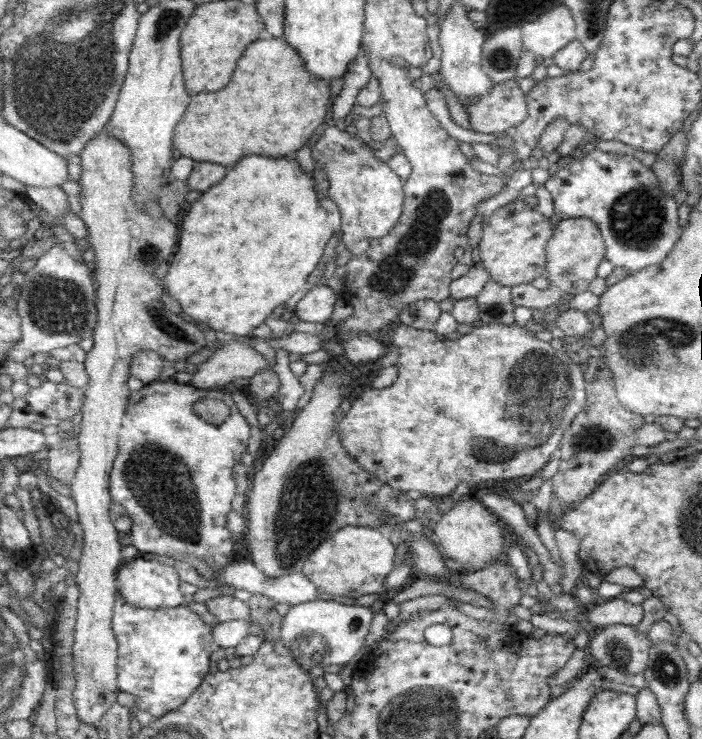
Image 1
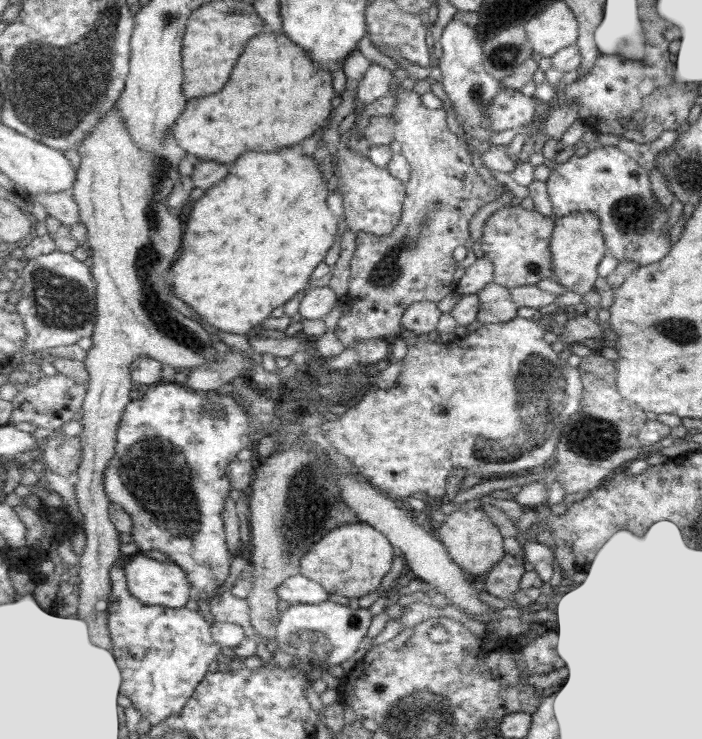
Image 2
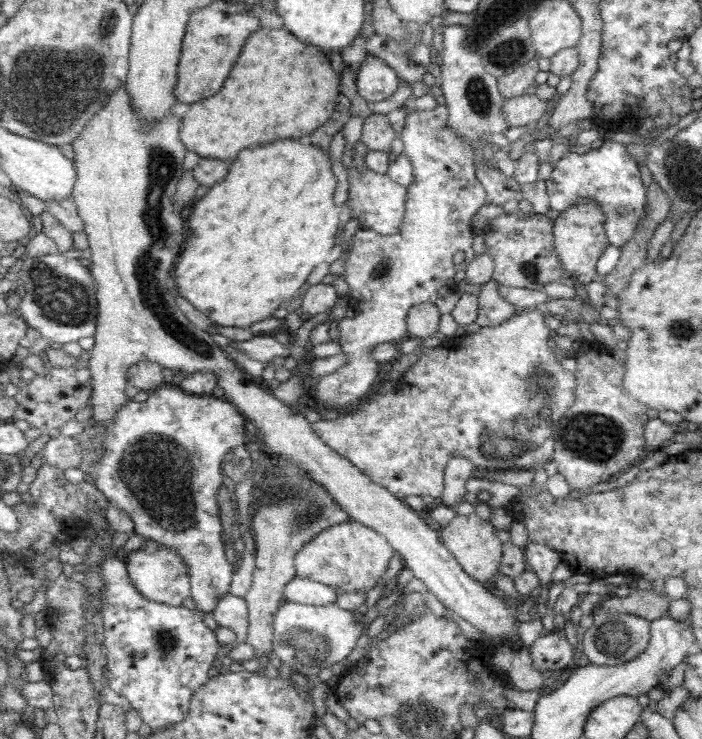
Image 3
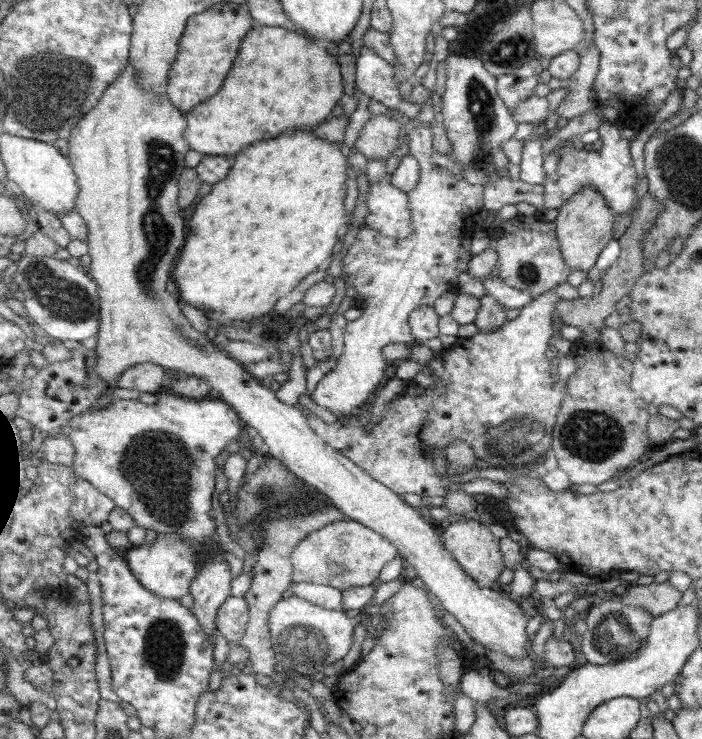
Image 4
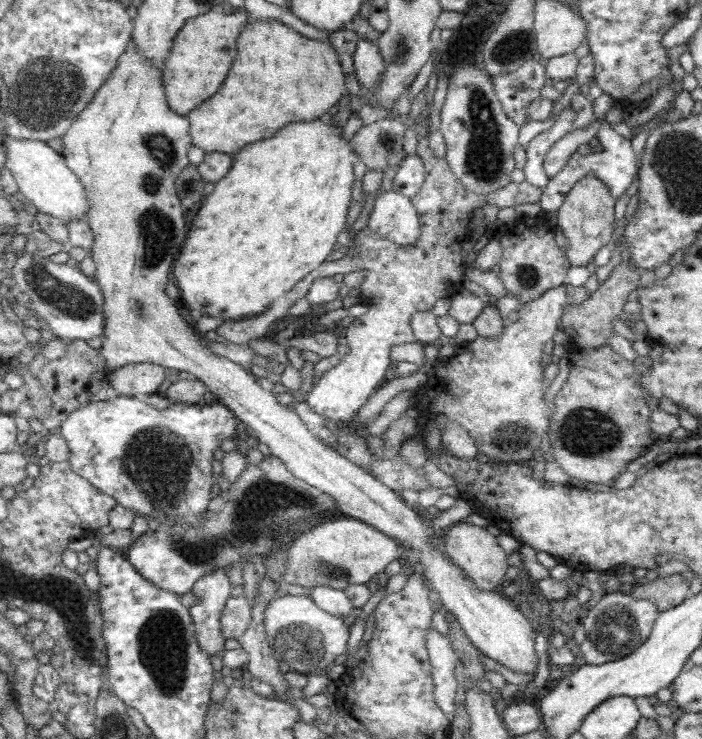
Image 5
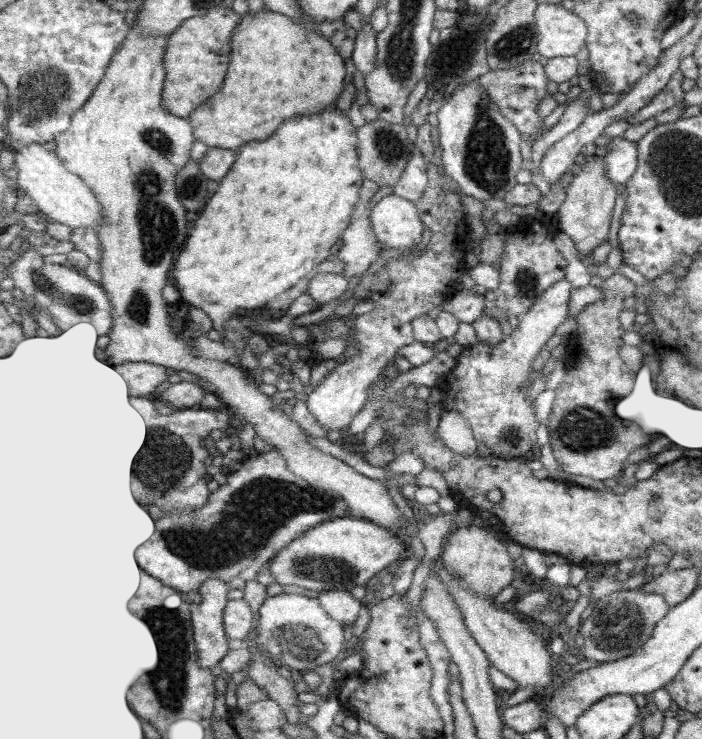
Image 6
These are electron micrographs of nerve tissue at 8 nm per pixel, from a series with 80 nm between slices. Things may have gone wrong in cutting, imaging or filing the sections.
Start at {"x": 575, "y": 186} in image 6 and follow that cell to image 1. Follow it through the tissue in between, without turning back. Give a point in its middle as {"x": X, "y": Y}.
{"x": 575, "y": 255}

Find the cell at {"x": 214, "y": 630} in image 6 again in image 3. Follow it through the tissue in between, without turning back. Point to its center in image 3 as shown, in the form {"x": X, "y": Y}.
{"x": 161, "y": 460}

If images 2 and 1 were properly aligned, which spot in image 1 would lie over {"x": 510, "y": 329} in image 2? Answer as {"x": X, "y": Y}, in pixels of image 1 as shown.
{"x": 510, "y": 329}

